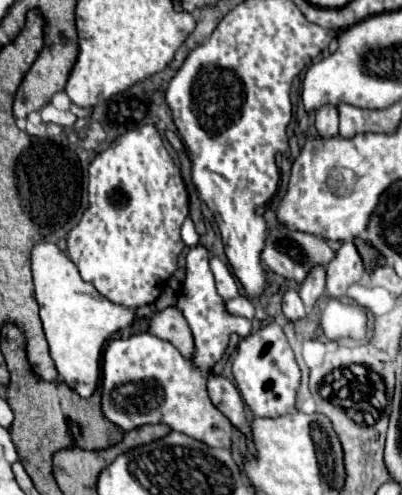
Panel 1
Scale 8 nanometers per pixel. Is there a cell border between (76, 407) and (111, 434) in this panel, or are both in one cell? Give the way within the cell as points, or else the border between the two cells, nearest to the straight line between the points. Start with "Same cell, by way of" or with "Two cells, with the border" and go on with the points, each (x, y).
Same cell, by way of (92, 420)

